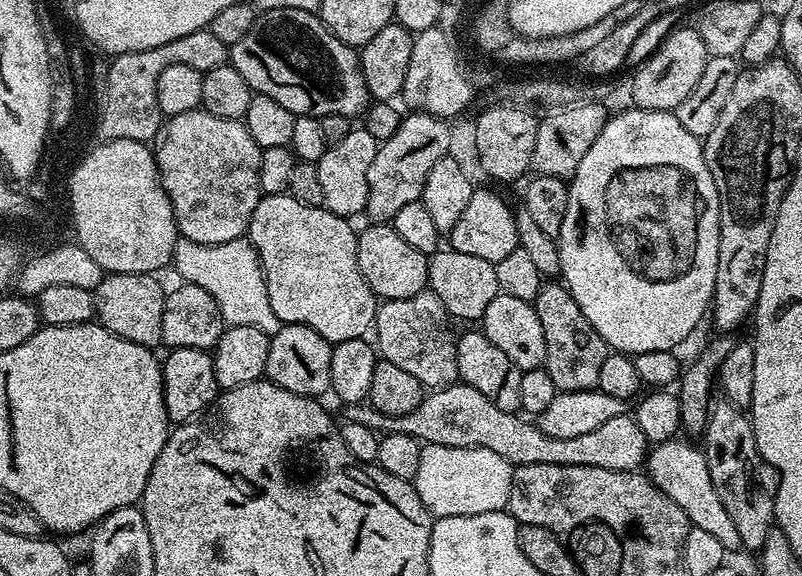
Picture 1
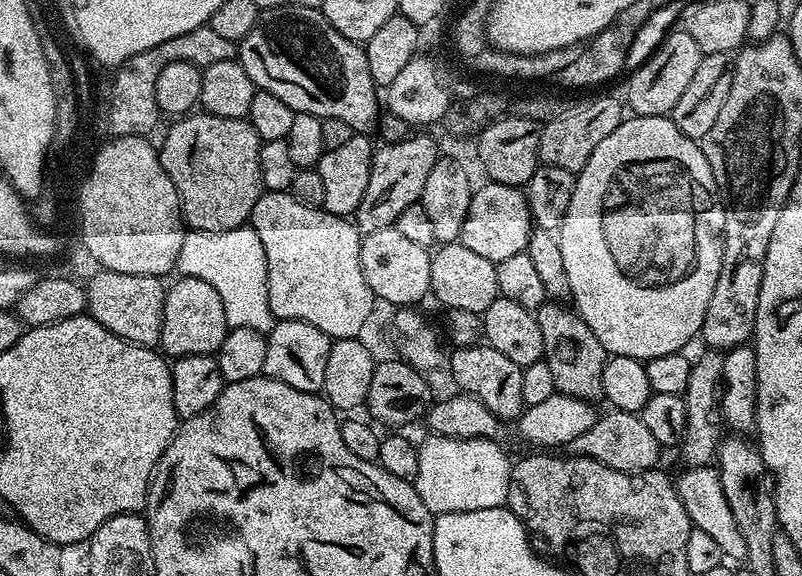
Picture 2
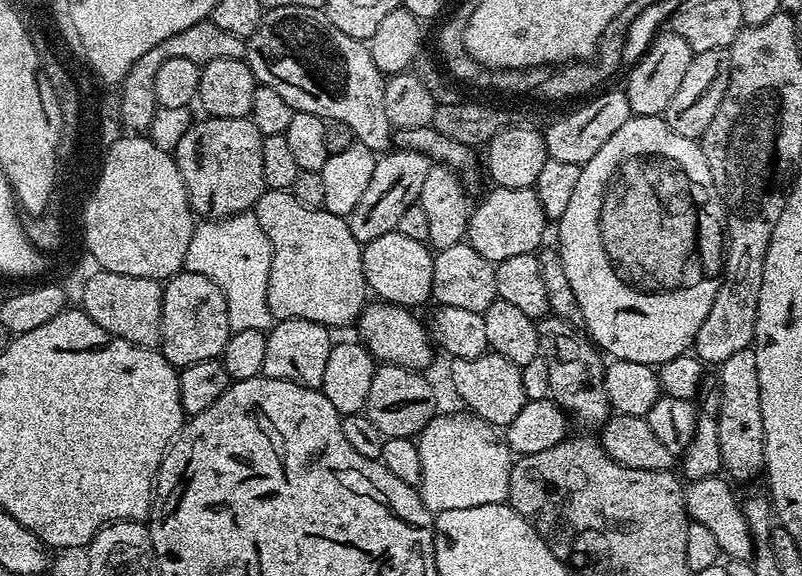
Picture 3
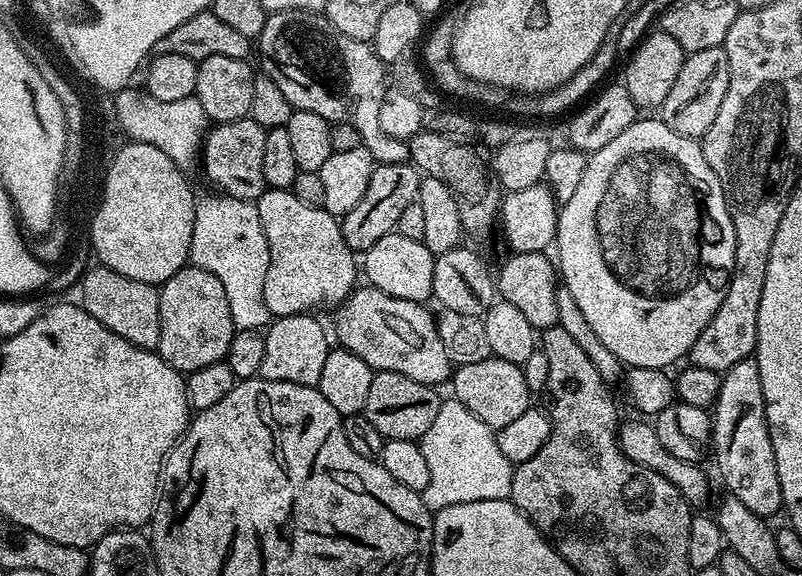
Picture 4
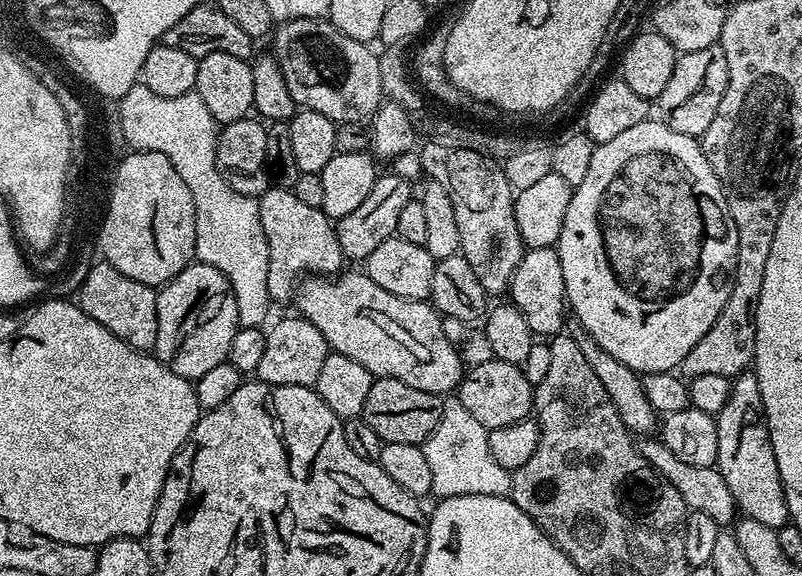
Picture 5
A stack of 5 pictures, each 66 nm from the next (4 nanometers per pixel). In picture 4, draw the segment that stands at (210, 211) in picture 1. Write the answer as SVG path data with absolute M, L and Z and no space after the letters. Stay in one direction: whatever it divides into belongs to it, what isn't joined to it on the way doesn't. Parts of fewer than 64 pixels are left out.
M251 118L209 127L202 145L204 176L225 196L255 202L266 190L262 174L262 153L266 147L266 130Z

